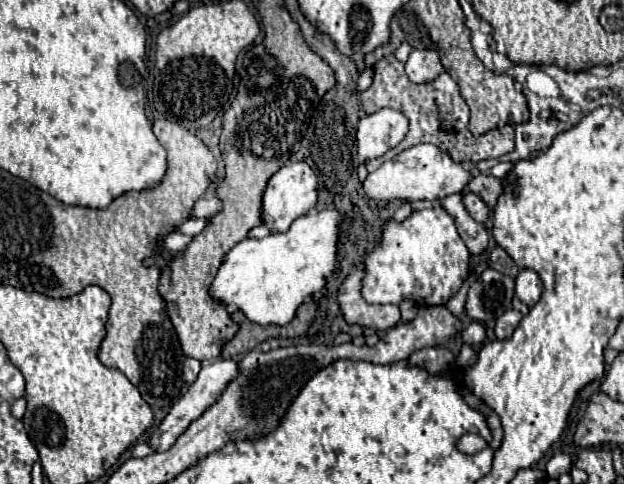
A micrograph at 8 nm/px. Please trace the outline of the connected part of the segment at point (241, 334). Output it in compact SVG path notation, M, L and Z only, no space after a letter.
M235 311L233 321L239 323L239 331L237 335L223 347L223 357L235 357L235 355L245 355L247 351L251 351L255 345L263 343L265 339L271 337L271 327L261 327L261 325L251 325L251 321L247 321L247 317L243 317L243 313Z

